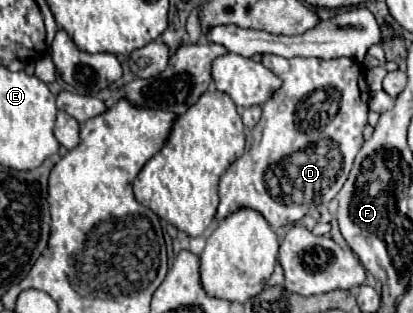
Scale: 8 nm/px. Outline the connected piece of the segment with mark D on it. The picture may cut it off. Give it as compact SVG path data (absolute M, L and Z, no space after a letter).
M263 55L263 65L271 69L279 79L283 79L283 85L263 105L259 123L247 131L245 153L237 161L233 161L221 175L221 203L217 209L217 219L227 217L239 207L251 207L257 209L271 227L281 227L303 219L307 211L315 209L321 203L329 203L341 191L353 167L353 159L363 145L363 129L367 125L369 111L369 87L365 83L363 67L347 57L321 61Z

